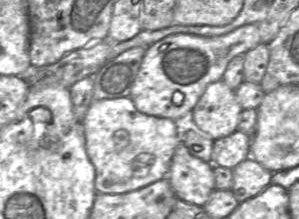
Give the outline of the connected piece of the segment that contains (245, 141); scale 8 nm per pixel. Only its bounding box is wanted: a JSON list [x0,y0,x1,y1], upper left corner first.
[212,130,252,169]

